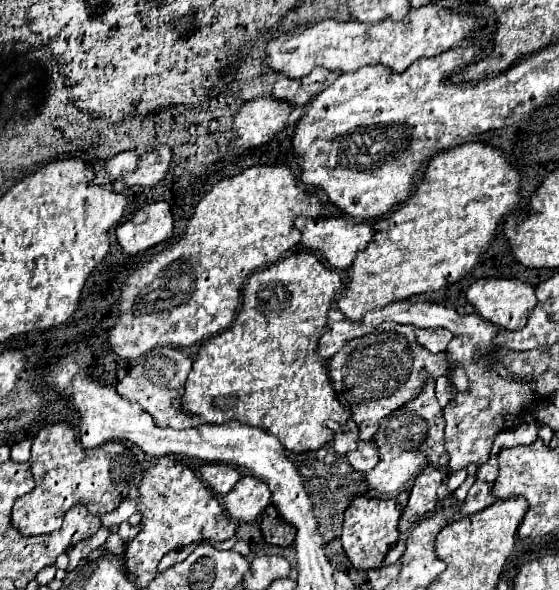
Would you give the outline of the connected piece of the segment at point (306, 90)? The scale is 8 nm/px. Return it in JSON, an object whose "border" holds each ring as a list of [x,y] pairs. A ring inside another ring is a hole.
{"border":[[[316,67],[308,77],[300,79],[300,81],[292,81],[292,79],[280,75],[280,77],[276,77],[272,97],[278,101],[286,101],[294,107],[306,105],[318,91],[324,89],[326,77],[328,77],[328,71],[324,71],[324,67]]]}

